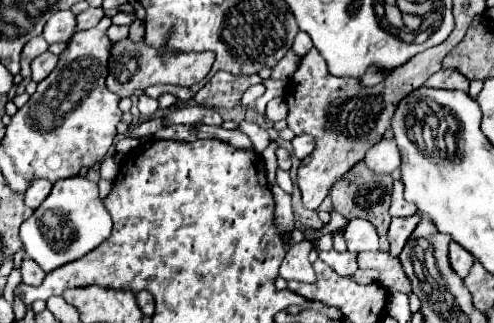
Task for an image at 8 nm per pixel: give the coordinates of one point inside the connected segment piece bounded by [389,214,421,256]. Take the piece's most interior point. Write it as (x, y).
(401, 228)

